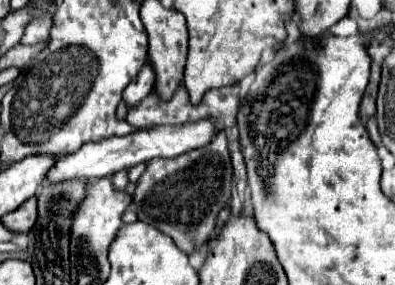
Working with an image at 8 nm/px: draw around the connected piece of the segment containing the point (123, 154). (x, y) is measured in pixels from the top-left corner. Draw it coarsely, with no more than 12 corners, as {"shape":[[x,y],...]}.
{"shape":[[213,117],[87,143],[49,181],[113,177],[155,157],[201,149]]}

